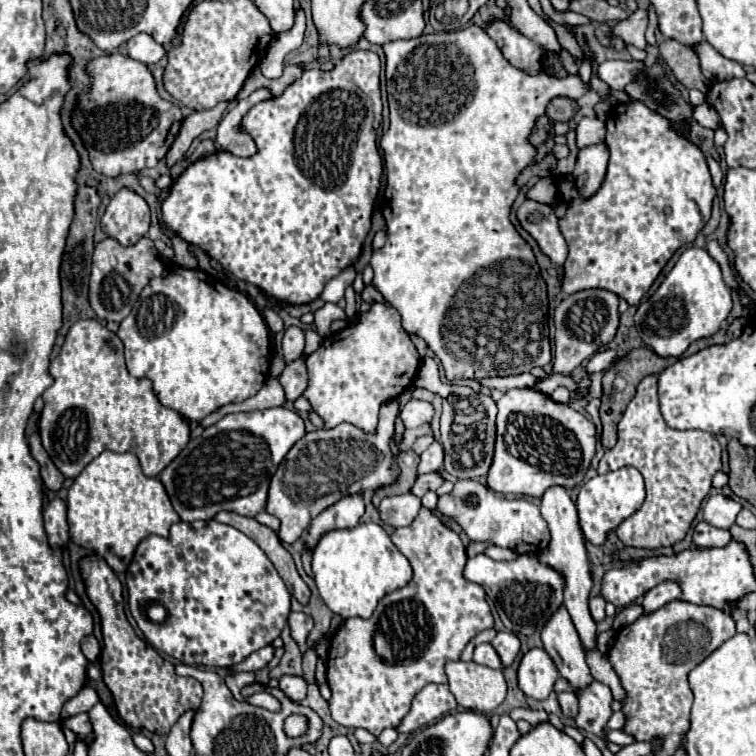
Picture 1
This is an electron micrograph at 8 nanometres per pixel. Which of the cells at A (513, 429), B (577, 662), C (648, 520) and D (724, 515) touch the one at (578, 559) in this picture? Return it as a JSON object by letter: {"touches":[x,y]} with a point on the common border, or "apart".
{"A":{"touches":[554,485]},"B":{"touches":[575,628]},"C":"apart","D":"apart"}

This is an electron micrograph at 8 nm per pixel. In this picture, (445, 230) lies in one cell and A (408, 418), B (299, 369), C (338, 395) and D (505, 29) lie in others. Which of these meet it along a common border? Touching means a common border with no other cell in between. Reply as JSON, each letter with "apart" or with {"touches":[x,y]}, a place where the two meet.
{"A":"apart","B":"apart","C":{"touches":[400,318]},"D":{"touches":[506,58]}}

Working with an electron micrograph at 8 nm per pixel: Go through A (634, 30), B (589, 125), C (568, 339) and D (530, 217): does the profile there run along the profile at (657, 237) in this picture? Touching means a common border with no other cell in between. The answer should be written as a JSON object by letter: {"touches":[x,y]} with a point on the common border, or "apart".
{"A":"apart","B":{"touches":[607,131]},"C":{"touches":[593,288]},"D":{"touches":[565,242]}}

